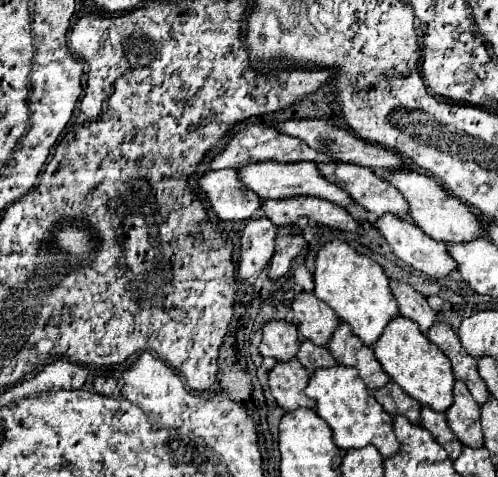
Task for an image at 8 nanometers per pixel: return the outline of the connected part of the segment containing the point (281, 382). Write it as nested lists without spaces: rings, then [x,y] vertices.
[[[292,358],[290,362],[284,362],[284,364],[278,362],[268,372],[270,392],[276,398],[276,402],[284,408],[284,412],[292,412],[302,406],[304,408],[316,406],[316,400],[312,400],[304,394],[308,380],[310,380],[310,372],[296,358]]]

